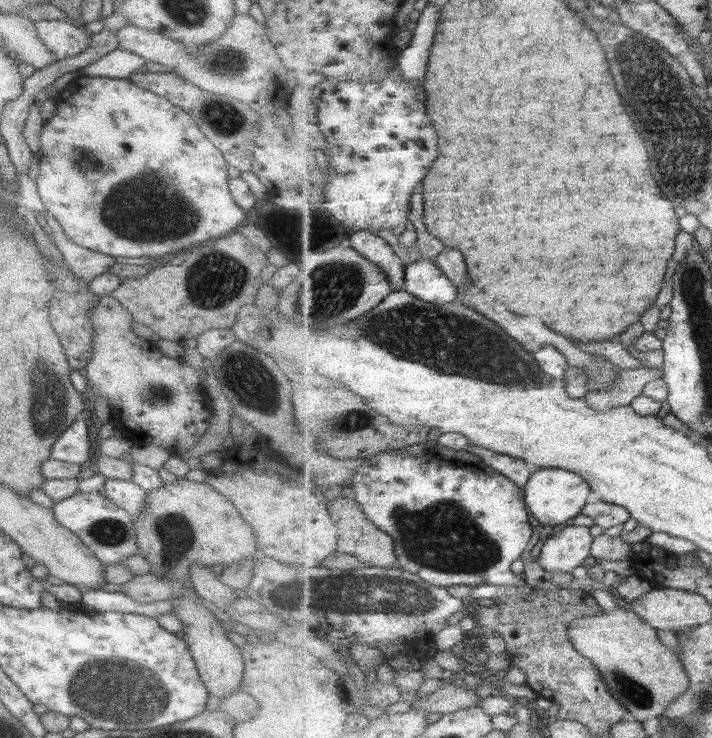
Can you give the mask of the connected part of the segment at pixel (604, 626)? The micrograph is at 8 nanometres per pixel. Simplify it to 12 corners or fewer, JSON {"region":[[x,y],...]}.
{"region":[[622,603],[570,623],[631,719],[692,684],[679,654]]}

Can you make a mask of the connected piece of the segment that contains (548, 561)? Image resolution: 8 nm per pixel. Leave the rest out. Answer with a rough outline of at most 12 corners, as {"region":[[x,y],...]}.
{"region":[[566,524],[545,540],[540,566],[571,573],[592,556],[589,527]]}

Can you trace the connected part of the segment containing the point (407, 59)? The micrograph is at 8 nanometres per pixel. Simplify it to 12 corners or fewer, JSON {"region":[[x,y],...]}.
{"region":[[428,2],[397,66],[423,88],[439,8]]}

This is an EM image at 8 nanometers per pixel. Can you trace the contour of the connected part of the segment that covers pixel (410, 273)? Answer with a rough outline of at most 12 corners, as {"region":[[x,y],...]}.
{"region":[[433,260],[408,263],[404,290],[451,304],[458,288]]}

